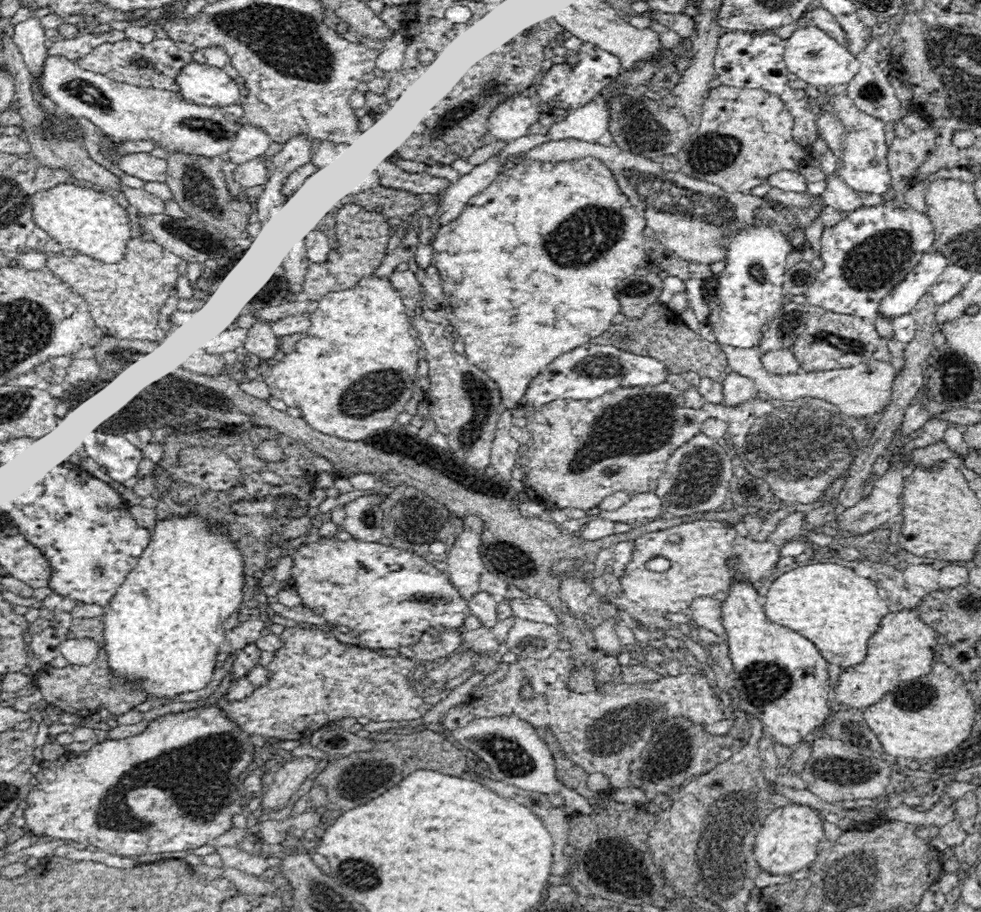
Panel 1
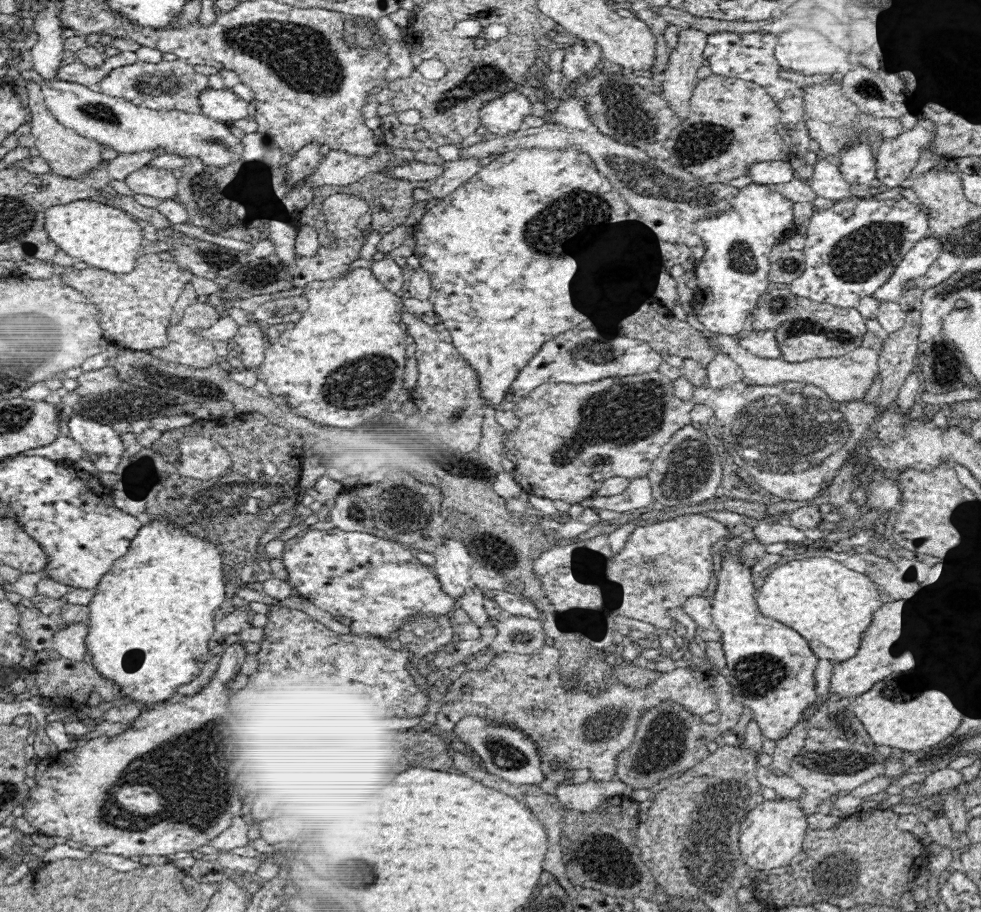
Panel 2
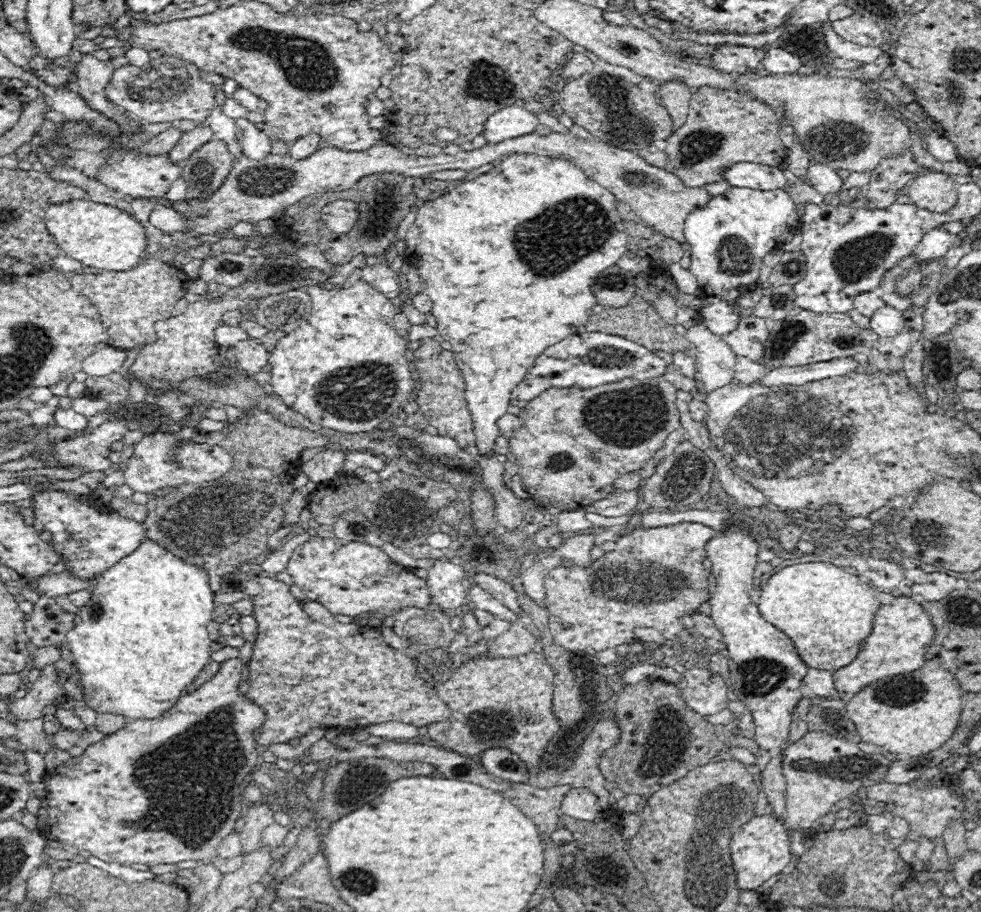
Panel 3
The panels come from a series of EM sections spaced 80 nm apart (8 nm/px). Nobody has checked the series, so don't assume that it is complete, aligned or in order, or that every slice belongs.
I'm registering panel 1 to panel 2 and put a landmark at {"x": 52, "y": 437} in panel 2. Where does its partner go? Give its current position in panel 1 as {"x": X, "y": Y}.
{"x": 44, "y": 427}

